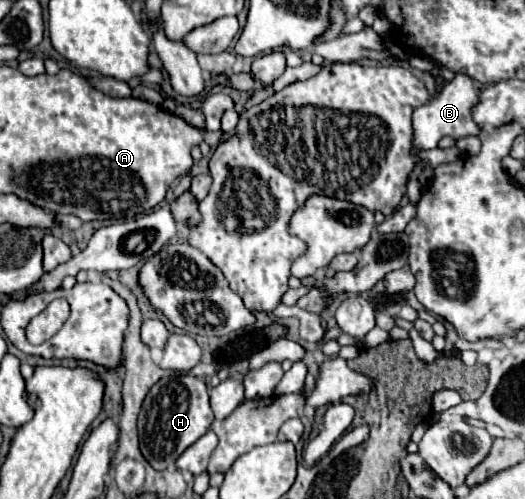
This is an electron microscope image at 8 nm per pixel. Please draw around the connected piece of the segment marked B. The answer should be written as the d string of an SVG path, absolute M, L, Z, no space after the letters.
M457 74L451 82L447 82L443 86L443 90L435 98L431 98L425 106L421 106L413 112L413 148L411 148L411 152L419 154L423 150L437 148L437 142L443 136L451 136L455 140L465 138L465 136L477 136L479 126L473 120L475 102L479 102L479 90L475 88L473 80L465 74Z

